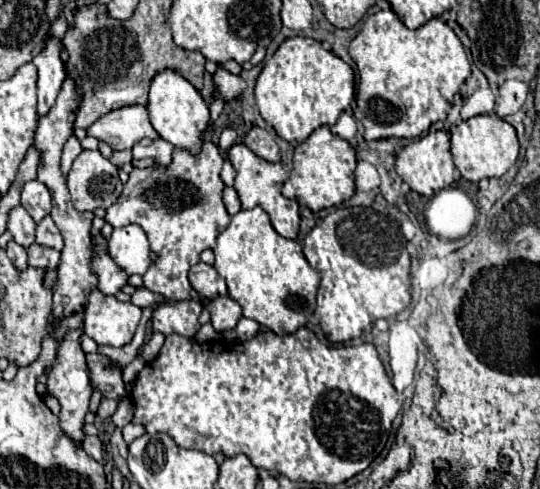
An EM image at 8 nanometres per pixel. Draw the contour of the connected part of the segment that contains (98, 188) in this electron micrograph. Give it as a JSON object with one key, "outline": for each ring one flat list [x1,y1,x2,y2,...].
{"outline":[[82,150,68,172,68,188,74,208,80,212,92,212,96,208,110,208,122,192,122,182,118,178,118,168,108,158,104,158,100,150]]}

